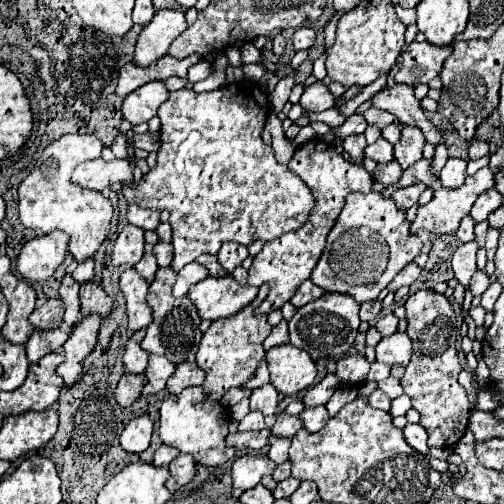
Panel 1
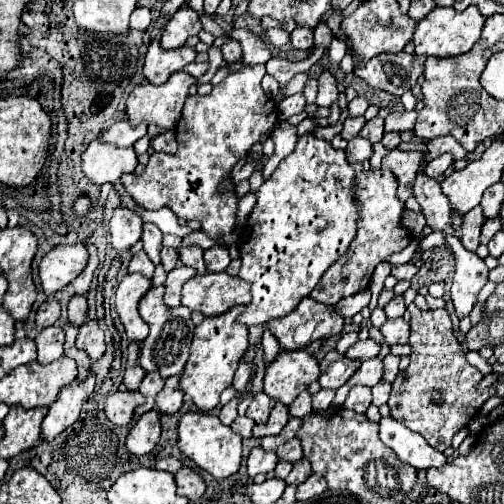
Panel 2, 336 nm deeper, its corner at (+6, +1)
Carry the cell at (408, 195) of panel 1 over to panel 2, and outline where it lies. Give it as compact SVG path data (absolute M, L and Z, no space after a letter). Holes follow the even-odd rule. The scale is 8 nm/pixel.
M392 149L382 159L382 167L390 169L398 177L398 199L400 201L406 201L412 195L414 177L418 173L420 161L422 161L420 151L400 151L400 149Z

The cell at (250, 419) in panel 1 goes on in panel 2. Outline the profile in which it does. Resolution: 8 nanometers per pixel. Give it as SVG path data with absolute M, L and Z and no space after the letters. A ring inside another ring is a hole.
M244 415L244 417L236 417L236 419L234 419L234 423L232 423L230 427L232 427L232 431L240 433L244 439L250 439L250 437L252 437L254 421L252 421L252 419L248 419L248 417Z

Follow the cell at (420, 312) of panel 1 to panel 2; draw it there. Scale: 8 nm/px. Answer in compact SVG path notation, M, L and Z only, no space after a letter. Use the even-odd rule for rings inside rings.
M410 305L410 365L404 373L392 383L392 393L388 399L390 415L404 423L410 431L420 433L434 449L446 451L452 443L452 437L468 425L468 421L480 411L490 393L478 393L476 385L482 381L482 373L466 361L466 349L460 345L452 331L452 321L446 309L420 311L416 305ZM432 389L440 389L444 399L442 405L430 401Z

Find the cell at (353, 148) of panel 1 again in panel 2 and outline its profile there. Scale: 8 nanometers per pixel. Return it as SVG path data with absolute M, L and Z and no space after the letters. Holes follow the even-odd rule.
M358 115L358 117L348 117L346 121L344 121L344 129L342 129L342 137L346 139L346 141L350 141L352 137L356 137L358 133L360 133L360 129L366 125L366 117L364 115Z

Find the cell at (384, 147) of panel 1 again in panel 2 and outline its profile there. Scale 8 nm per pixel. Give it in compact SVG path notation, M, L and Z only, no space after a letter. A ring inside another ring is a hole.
M380 117L370 119L370 121L364 125L364 129L360 131L360 135L366 137L366 139L370 139L372 143L382 141L382 135L384 135L384 121L382 121Z

